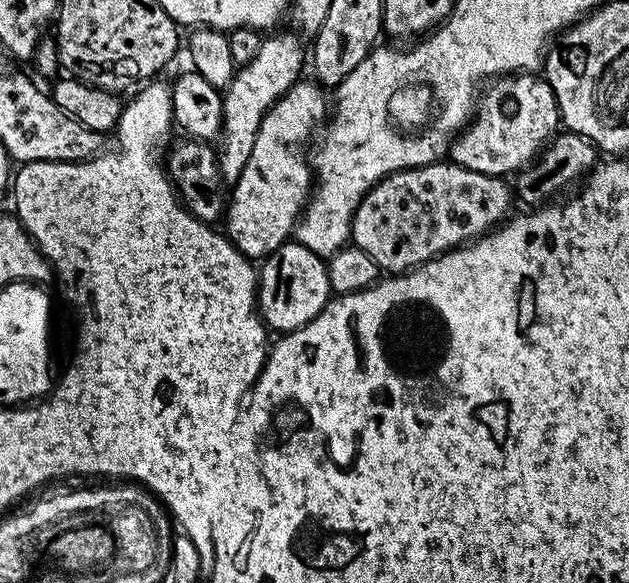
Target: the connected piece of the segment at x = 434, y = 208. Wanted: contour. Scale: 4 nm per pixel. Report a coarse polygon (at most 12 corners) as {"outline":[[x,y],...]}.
{"outline":[[444,159],[382,178],[351,244],[392,275],[489,232],[501,178]]}

